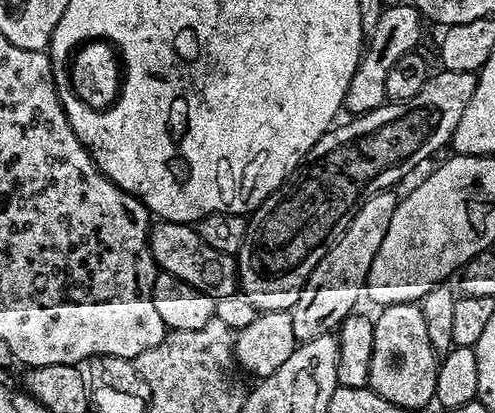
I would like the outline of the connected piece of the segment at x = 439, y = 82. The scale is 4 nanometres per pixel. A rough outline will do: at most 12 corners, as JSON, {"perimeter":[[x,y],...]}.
{"perimeter":[[476,73],[314,143],[251,214],[238,285],[301,304],[373,193],[447,146]]}

